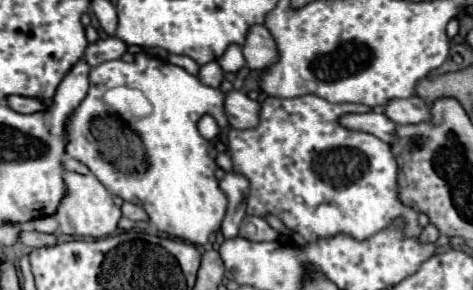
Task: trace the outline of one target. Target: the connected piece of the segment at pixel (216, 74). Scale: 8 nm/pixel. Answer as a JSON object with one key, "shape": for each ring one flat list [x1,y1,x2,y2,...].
{"shape":[[207,63,207,65,201,65,199,69,199,81,203,85,209,85,209,87,219,87,221,81,223,81,223,69,219,67,219,63]]}

